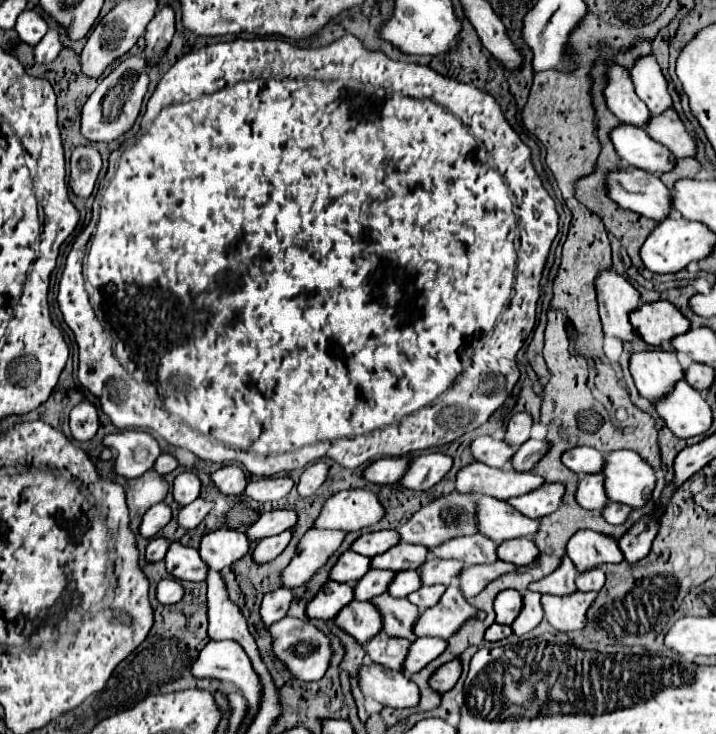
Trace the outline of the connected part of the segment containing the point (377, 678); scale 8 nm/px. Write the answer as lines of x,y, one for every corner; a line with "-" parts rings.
383,665
361,667
359,669
359,687
365,695
371,695
385,707
393,709
409,709
419,703
419,687
401,677
401,673
393,673
393,669
385,669

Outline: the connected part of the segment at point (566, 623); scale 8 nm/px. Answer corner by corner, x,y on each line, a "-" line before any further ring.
573,593
571,597
543,595
541,603
545,609
545,619
557,631
575,631
587,625
587,609
595,603
597,593

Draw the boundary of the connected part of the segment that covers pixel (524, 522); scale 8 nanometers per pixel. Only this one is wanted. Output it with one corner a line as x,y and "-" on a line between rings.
479,497
479,531
485,537
493,537
495,541
509,541
519,537
533,537
539,531
539,521
525,517
515,507
511,507
503,499
495,497

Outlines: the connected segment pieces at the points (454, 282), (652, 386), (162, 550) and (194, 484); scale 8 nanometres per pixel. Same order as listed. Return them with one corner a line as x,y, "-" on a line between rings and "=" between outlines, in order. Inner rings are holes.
353,35
335,39
325,47
309,49
279,38
253,41
241,38
231,43
207,45
181,57
161,77
135,138
135,145
129,145
121,154
111,153
90,223
74,240
57,295
63,319
75,333
79,345
79,381
99,399
117,429
153,429
167,443
189,449
205,461
241,463
252,476
271,477
303,469
321,457
357,469
381,457
401,457
411,451
441,447
477,429
505,403
519,379
515,355
535,327
541,277
551,243
559,231
559,215
555,201
533,169
529,147
507,123
501,105
491,95
441,77
425,65
393,61
381,51
367,51
-
116,155
121,155
121,159
111,162
-
517,219
522,233
521,245
515,251
-
85,257
87,281
93,287
91,295
83,279
-
471,341
475,341
477,349
473,349
473,357
469,357
463,373
463,355
471,347
=
643,351
631,355
631,375
641,397
651,403
665,399
675,383
685,379
685,371
675,353
669,351
=
155,537
151,539
151,543
147,545
147,551
145,551
145,557
149,563
155,563
155,561
161,561
169,549
171,541
165,539
165,537
=
183,471
181,475
175,477
175,483
173,483
173,497
177,503
181,505
189,505
193,503
201,493
201,481
195,473
191,471

